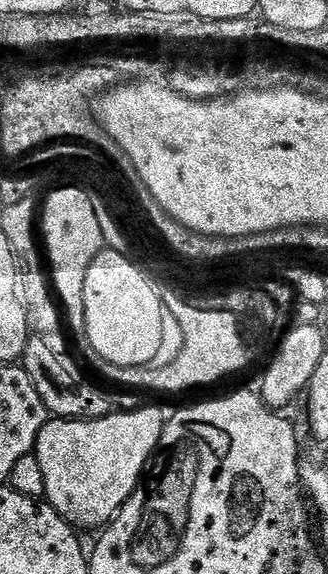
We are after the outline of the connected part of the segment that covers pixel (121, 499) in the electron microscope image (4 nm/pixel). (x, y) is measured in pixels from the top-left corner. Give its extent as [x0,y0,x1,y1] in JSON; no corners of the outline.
[33,406,168,528]

